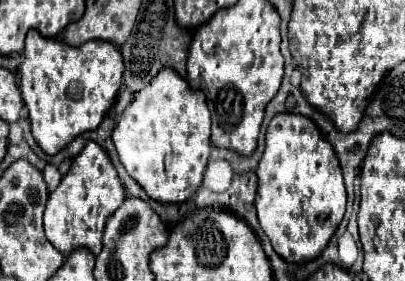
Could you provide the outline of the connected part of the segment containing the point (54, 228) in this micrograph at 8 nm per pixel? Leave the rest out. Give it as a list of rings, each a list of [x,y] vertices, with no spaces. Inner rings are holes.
[[[89,141],[83,151],[73,159],[69,173],[61,179],[59,187],[49,193],[43,225],[45,235],[63,255],[69,255],[77,247],[87,247],[95,255],[101,251],[101,237],[107,217],[125,201],[125,187],[105,153],[105,149]]]

